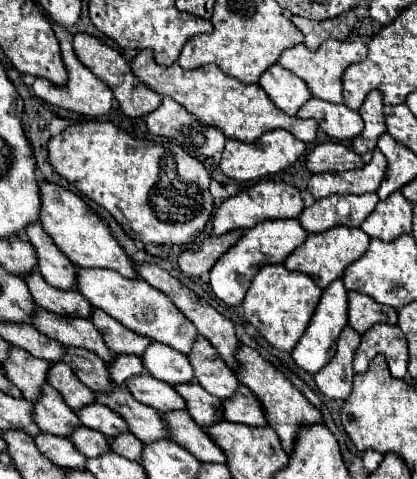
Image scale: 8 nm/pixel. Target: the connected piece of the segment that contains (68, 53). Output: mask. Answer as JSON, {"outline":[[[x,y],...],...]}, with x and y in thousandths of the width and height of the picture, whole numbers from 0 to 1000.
{"outline":[[[146,86],[146,119],[151,119],[151,132],[156,132],[156,144],[165,152],[165,169],[161,169],[161,190],[156,182],[137,182],[127,173],[118,173],[113,165],[98,165],[89,161],[84,173],[79,173],[79,190],[94,207],[113,211],[118,219],[132,219],[132,223],[146,223],[146,228],[165,228],[165,232],[180,232],[180,236],[194,236],[194,240],[213,240],[213,244],[237,244],[237,240],[252,240],[266,232],[266,215],[271,215],[271,198],[261,190],[261,182],[252,182],[252,173],[242,173],[218,148],[209,148],[209,140],[194,140],[194,127],[185,123],[175,98],[170,98],[170,86]]]}

